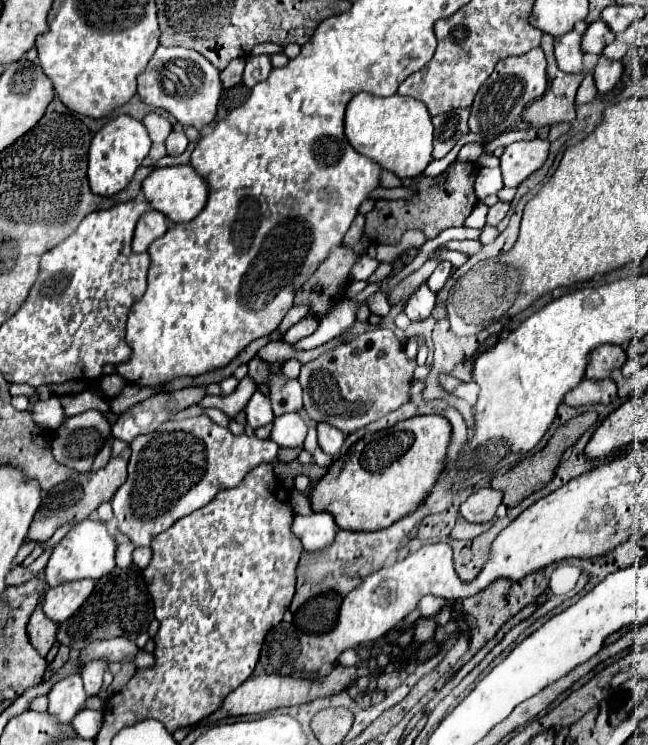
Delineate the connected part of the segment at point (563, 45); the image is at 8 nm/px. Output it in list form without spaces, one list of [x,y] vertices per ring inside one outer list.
[[[574,29],[554,37],[554,55],[556,55],[556,63],[562,71],[566,73],[580,73],[584,71],[584,63],[582,63],[582,49],[580,49],[580,33],[576,33]]]

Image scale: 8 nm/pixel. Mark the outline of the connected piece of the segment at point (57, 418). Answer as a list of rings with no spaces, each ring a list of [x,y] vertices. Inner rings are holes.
[[[50,397],[48,401],[36,401],[34,405],[30,405],[30,413],[34,423],[42,429],[56,429],[66,419],[58,397]]]

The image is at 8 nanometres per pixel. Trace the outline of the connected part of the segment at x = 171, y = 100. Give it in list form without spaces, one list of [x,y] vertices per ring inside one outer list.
[[[158,47],[146,71],[138,77],[138,95],[152,107],[166,109],[182,125],[192,125],[202,131],[216,117],[222,85],[220,71],[198,51],[184,47]]]

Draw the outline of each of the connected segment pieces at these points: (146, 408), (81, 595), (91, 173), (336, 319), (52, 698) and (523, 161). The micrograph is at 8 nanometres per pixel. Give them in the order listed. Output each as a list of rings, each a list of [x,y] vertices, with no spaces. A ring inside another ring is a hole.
[[[186,387],[174,393],[158,393],[142,403],[136,403],[118,417],[112,427],[116,439],[132,443],[142,433],[152,433],[160,423],[168,421],[174,413],[198,405],[206,395],[206,387]]]
[[[82,579],[82,581],[72,581],[52,587],[44,593],[42,611],[50,621],[62,623],[72,613],[76,613],[76,609],[80,609],[80,605],[88,599],[92,589],[94,589],[92,579]]]
[[[118,115],[110,119],[94,137],[90,143],[90,167],[88,167],[88,181],[90,189],[96,195],[110,197],[122,191],[134,177],[134,171],[142,165],[142,159],[150,151],[150,137],[144,125],[130,115]]]
[[[342,299],[338,301],[330,313],[326,313],[320,319],[320,327],[316,329],[314,335],[302,339],[296,343],[298,349],[314,349],[318,345],[324,345],[328,341],[332,341],[334,337],[338,337],[346,327],[350,327],[356,321],[356,309],[360,303],[354,303],[350,299]]]
[[[80,673],[66,675],[56,681],[48,691],[48,713],[54,715],[60,723],[70,723],[86,701]]]
[[[536,137],[530,141],[518,141],[510,143],[500,157],[502,163],[502,177],[506,187],[518,187],[526,177],[530,177],[534,171],[538,171],[546,157],[548,157],[550,143]]]

